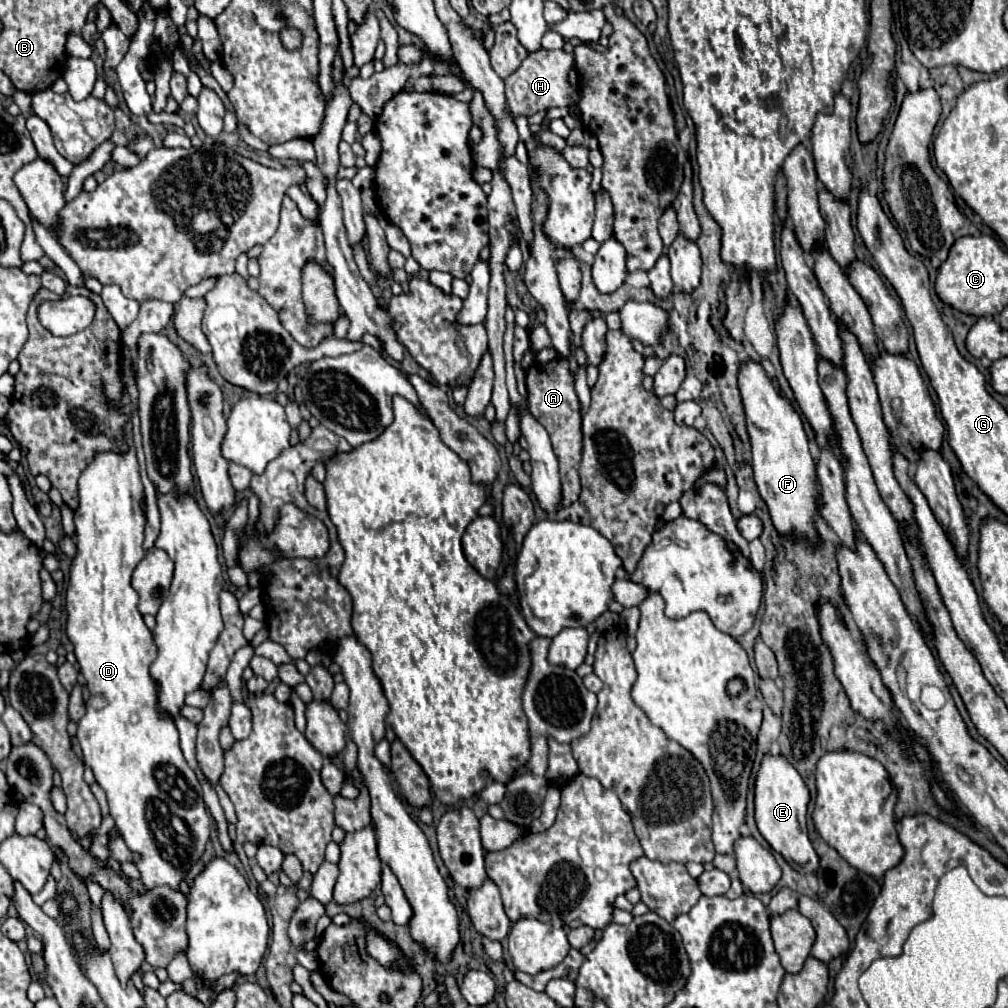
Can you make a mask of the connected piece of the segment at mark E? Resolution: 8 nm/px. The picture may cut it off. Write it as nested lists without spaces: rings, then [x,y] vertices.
[[[765,755],[757,781],[755,781],[755,809],[757,809],[757,827],[763,839],[771,845],[773,851],[781,853],[783,859],[793,867],[797,867],[807,875],[819,869],[819,857],[807,837],[807,803],[809,803],[809,789],[803,783],[797,769],[785,757]]]

